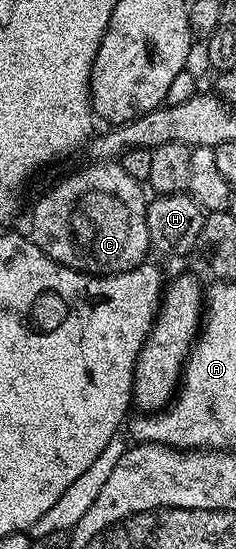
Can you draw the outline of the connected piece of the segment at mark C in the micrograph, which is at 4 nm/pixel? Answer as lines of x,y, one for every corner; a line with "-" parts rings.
96,160
91,163
93,166
84,166
81,170
73,172
69,178
64,178
57,184
53,190
48,190
36,202
36,207
32,210
32,231
30,237
38,248
42,248
42,252
46,252
46,256
50,256
60,266
68,266
72,270
81,270
83,274
93,276
103,276
106,274
121,274
127,270
133,270
134,267
145,261
150,254
150,232
146,226
146,212
148,211
149,199
144,198
145,187
135,178
130,176
130,172
122,169
119,161
116,160

